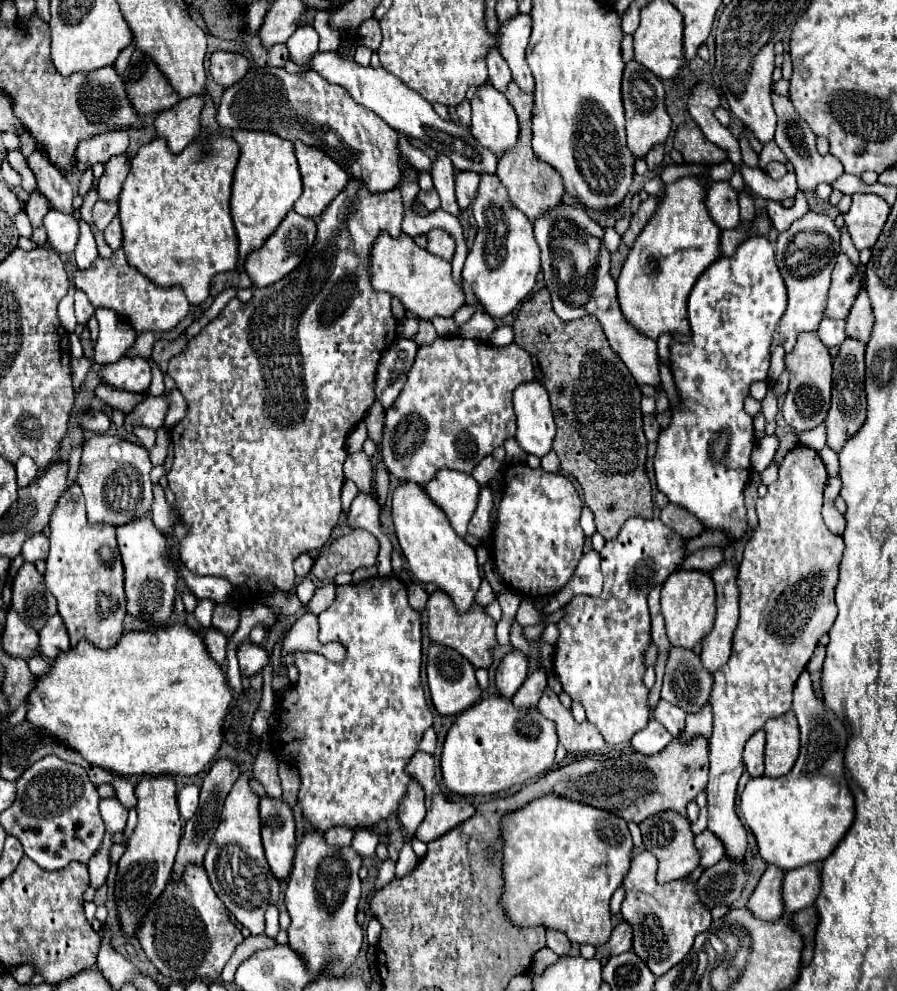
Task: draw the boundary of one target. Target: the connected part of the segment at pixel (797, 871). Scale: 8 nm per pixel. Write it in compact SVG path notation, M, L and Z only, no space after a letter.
M807 864L805 868L793 868L785 874L783 902L787 912L799 912L809 904L815 904L821 890L821 864Z

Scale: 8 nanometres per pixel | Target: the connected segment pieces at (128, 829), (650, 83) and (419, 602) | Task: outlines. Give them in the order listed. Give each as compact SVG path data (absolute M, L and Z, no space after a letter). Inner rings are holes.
M135 807L135 808L132 808L128 812L128 820L127 820L125 830L123 832L124 839L122 841L122 844L127 845L128 840L129 840L133 830L135 829L135 827L137 825L137 822L138 822L137 810L136 810L136 807Z
M635 60L629 62L623 72L623 108L627 120L627 148L631 150L635 160L645 158L653 146L665 144L671 132L671 118L665 110L663 84L653 72L643 68Z
M419 582L409 584L409 604L417 610L423 610L425 602L427 602L427 592L423 590L423 586Z

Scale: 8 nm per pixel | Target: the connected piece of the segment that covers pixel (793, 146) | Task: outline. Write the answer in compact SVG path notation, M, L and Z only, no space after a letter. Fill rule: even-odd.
M773 90L773 110L777 114L777 132L775 132L775 142L777 146L787 154L789 162L793 162L795 166L795 174L797 174L797 184L799 188L803 190L815 190L815 186L819 182L827 182L831 184L837 176L843 174L843 164L827 154L827 156L821 156L817 150L815 150L815 134L811 132L811 128L805 124L805 120L801 120L801 116L797 114L797 110L793 108L789 96L779 96L775 90Z

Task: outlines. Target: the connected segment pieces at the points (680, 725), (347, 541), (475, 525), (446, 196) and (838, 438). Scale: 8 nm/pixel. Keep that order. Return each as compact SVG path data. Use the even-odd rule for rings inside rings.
M659 700L659 704L655 706L653 716L673 734L673 736L679 736L685 728L685 712L665 700Z
M351 530L333 540L315 560L311 574L319 580L333 580L341 572L353 572L361 566L373 566L377 562L379 542L366 530Z
M485 486L481 488L477 510L469 520L469 528L473 528L473 536L477 536L479 540L483 540L491 530L491 510L493 510L493 496L491 490Z
M437 154L437 158L431 164L431 176L433 176L433 186L441 198L441 208L457 216L459 206L455 200L455 166L449 160L449 156Z
M847 338L839 346L839 354L833 362L833 400L825 420L827 426L827 446L835 452L841 452L841 446L849 436L857 434L867 416L867 396L865 396L865 362L863 362L863 344L859 340Z

